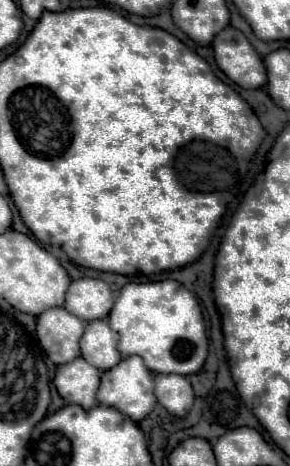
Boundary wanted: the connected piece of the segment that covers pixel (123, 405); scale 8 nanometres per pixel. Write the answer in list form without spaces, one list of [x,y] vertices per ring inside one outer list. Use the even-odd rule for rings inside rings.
[[[139,355],[125,357],[119,361],[119,365],[115,365],[113,369],[109,369],[101,375],[97,399],[101,405],[111,405],[111,407],[119,409],[123,415],[131,417],[133,421],[141,421],[143,417],[147,417],[151,413],[151,409],[157,403],[155,393],[153,393],[153,373],[145,367],[145,363]]]

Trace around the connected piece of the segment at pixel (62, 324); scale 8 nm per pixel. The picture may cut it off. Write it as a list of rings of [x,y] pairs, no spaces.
[[[51,307],[37,317],[37,339],[55,365],[79,357],[79,337],[85,321],[67,313],[65,307]]]

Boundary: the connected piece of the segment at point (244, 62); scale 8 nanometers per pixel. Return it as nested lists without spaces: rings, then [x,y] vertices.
[[[227,27],[217,33],[213,51],[217,67],[239,87],[259,89],[267,83],[263,61],[241,31]]]

